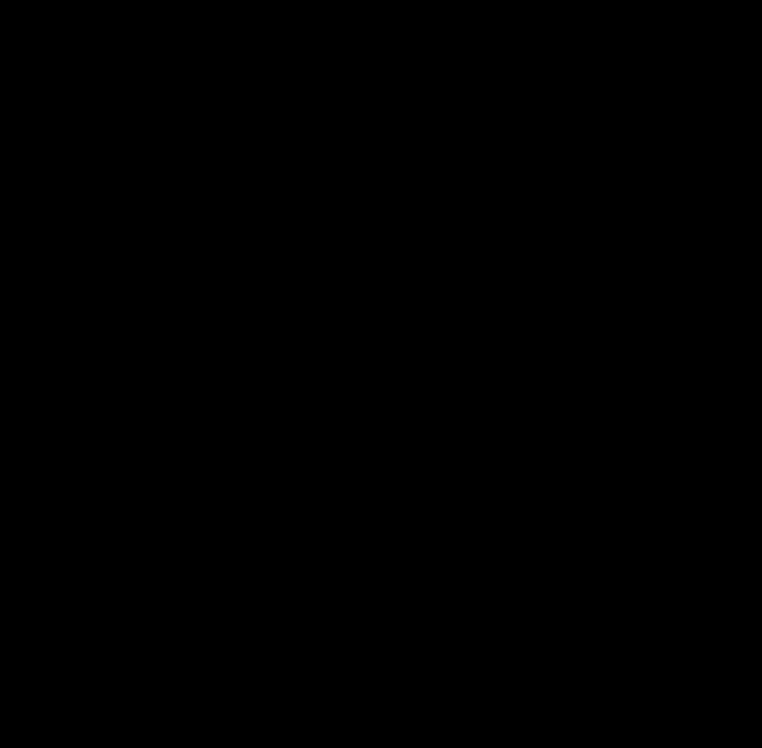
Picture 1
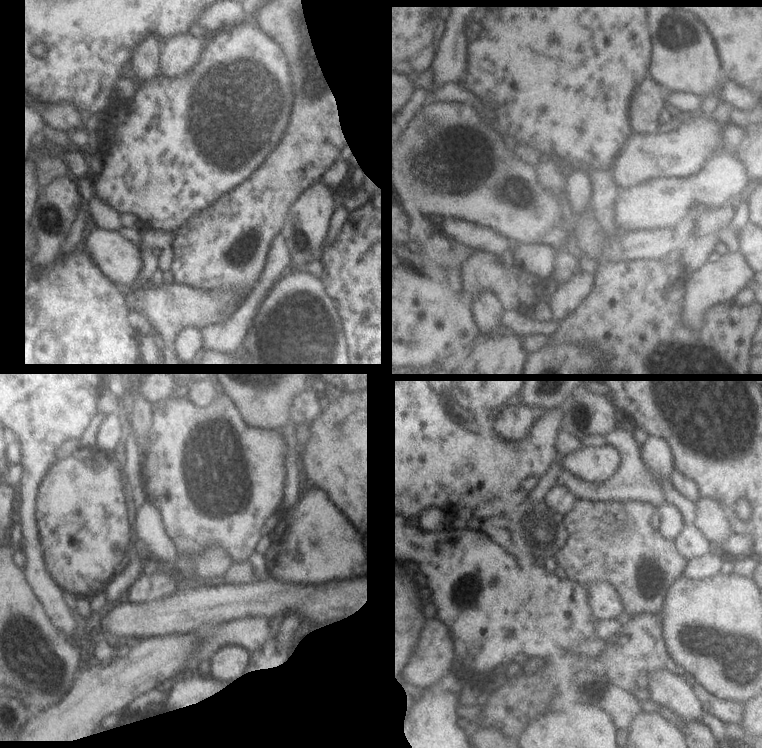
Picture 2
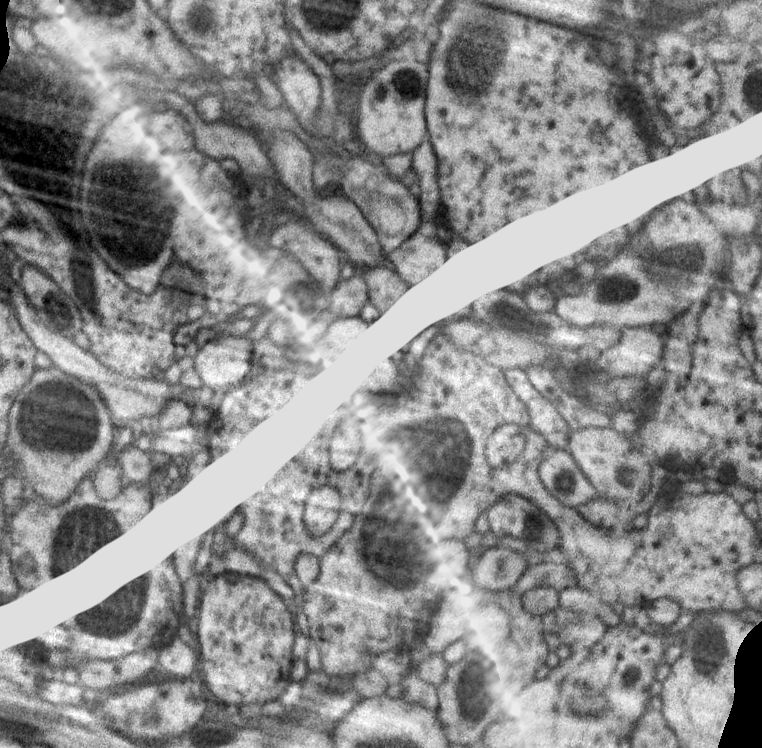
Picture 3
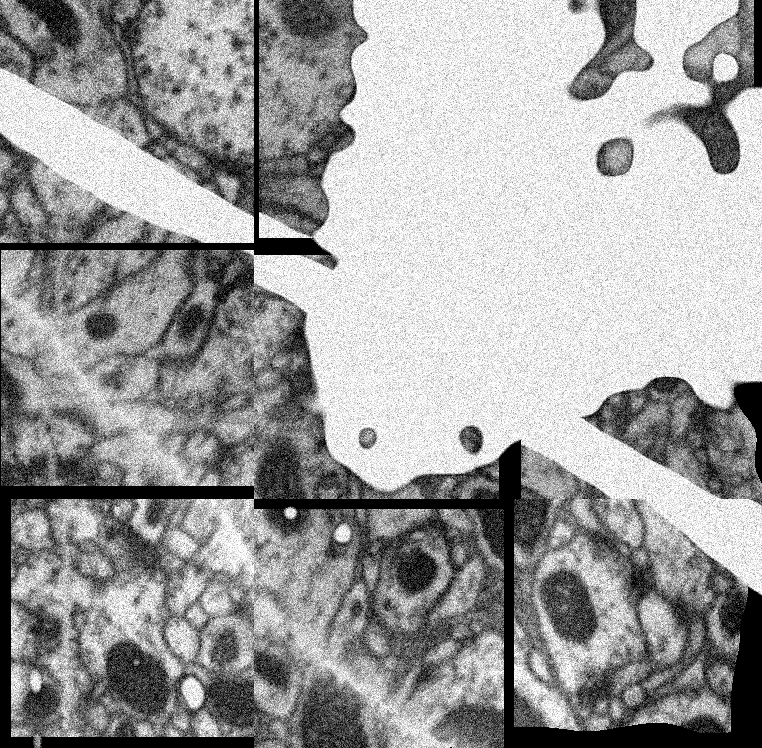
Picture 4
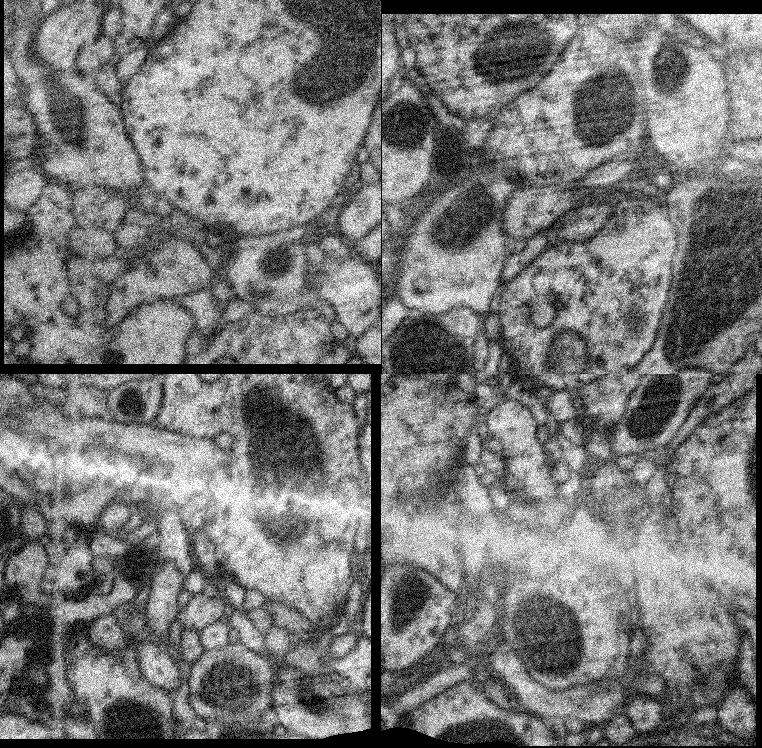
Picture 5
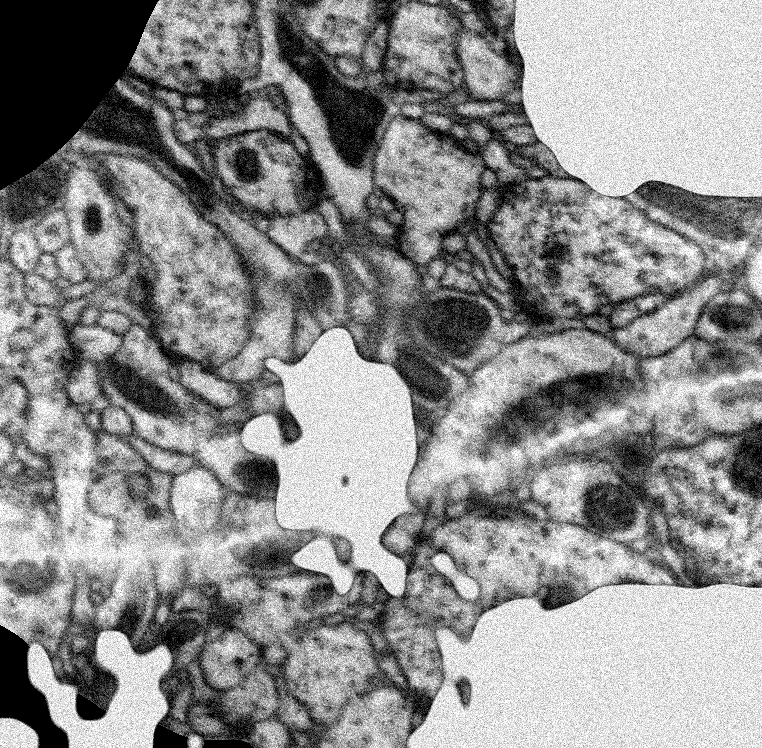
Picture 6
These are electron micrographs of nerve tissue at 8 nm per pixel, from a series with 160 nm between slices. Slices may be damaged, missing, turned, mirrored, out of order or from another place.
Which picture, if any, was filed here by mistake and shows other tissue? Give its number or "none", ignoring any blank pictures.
none

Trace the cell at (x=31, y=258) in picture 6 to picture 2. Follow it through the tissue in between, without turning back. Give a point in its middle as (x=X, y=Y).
(x=605, y=604)

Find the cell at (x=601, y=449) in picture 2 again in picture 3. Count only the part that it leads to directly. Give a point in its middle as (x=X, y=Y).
(x=500, y=568)

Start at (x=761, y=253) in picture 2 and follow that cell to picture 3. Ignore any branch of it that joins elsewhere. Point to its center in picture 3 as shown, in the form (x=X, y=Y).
(x=347, y=299)

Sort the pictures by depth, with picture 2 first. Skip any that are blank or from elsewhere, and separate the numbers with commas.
2, 3, 5, 4, 6

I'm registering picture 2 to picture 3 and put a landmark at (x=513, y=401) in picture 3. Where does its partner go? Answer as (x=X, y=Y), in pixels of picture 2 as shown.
(x=590, y=309)

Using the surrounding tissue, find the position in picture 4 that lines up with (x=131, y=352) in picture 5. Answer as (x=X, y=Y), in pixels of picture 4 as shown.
(x=104, y=330)

